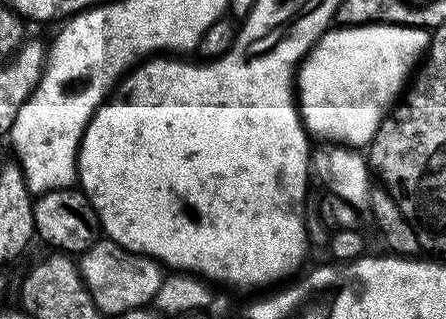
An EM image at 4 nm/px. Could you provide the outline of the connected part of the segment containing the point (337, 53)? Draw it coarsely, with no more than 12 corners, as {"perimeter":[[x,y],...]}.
{"perimeter":[[334,26],[296,69],[307,133],[359,150],[427,29]]}

